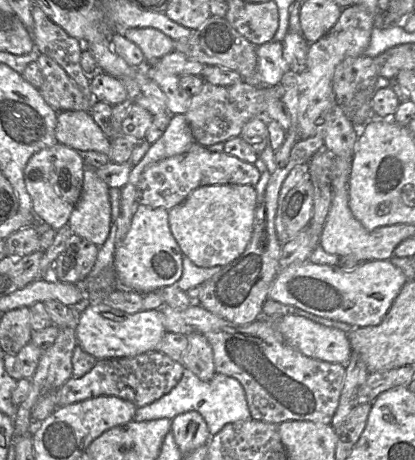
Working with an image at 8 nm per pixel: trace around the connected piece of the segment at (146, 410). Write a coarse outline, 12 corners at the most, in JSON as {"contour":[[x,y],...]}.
{"contour":[[185,368],[169,393],[133,421],[201,414],[211,436],[252,419],[237,379],[202,381]]}

